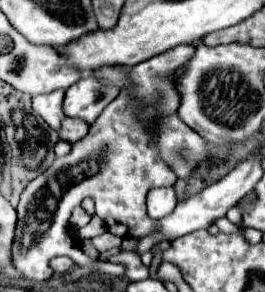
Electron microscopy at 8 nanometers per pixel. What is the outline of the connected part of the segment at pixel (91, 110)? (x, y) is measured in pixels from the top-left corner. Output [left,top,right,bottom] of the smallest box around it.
[64,77,118,125]

